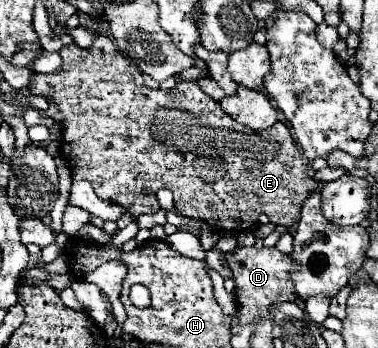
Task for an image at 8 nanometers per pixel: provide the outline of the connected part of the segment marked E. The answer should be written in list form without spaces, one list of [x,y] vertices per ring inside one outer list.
[[[97,34],[95,36],[95,42],[91,48],[83,50],[79,48],[77,44],[69,44],[69,46],[63,46],[59,50],[61,58],[63,58],[63,64],[61,68],[55,72],[55,74],[31,74],[31,80],[29,80],[29,90],[33,96],[43,96],[47,98],[47,102],[53,102],[57,104],[59,112],[63,114],[63,120],[61,120],[61,126],[63,126],[63,142],[61,142],[61,152],[67,160],[67,166],[71,170],[71,178],[73,180],[89,180],[95,188],[95,194],[101,198],[101,200],[109,200],[109,202],[115,202],[119,206],[123,206],[127,212],[131,212],[135,218],[141,216],[141,214],[153,214],[159,210],[159,204],[157,204],[157,198],[155,198],[155,192],[159,188],[169,188],[173,192],[173,200],[175,200],[175,210],[183,216],[191,216],[191,218],[197,218],[197,220],[205,220],[211,228],[215,230],[225,230],[225,232],[245,232],[245,230],[251,230],[259,216],[261,214],[267,214],[269,222],[271,224],[281,224],[281,226],[295,226],[297,220],[299,220],[299,212],[301,212],[301,206],[305,202],[305,198],[309,196],[309,190],[315,190],[317,188],[317,180],[313,180],[307,172],[307,164],[289,132],[289,128],[285,124],[275,124],[271,126],[269,130],[265,132],[253,132],[249,130],[249,126],[241,126],[237,124],[229,114],[223,112],[223,108],[219,106],[219,102],[211,100],[207,94],[203,94],[203,90],[197,86],[197,82],[179,82],[173,90],[151,90],[145,86],[143,82],[143,74],[139,72],[139,68],[135,68],[135,64],[131,64],[113,44],[111,38],[107,36],[101,36]]]

